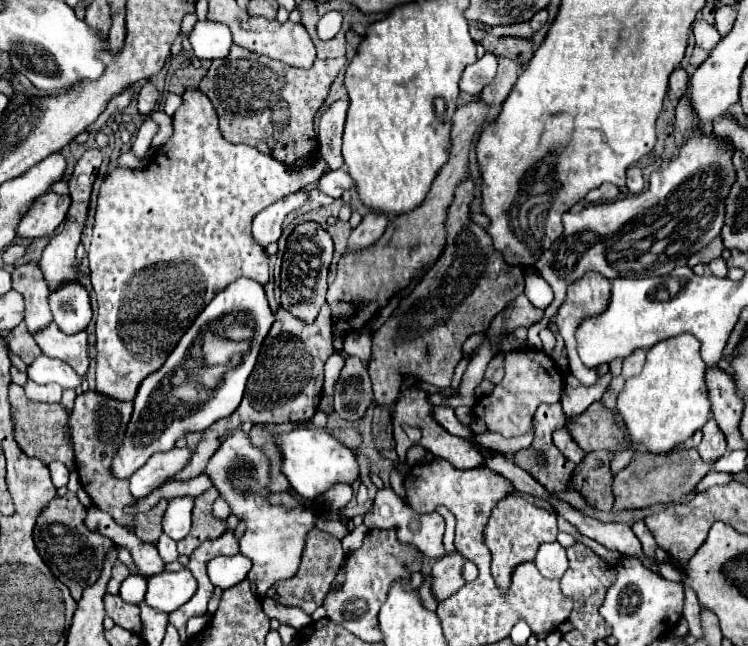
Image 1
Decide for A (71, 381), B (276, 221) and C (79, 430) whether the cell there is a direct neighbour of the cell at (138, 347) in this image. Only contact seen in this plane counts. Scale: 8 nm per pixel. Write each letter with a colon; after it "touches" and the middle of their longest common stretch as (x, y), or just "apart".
A: apart
B: touches (263, 210)
C: touches (112, 397)

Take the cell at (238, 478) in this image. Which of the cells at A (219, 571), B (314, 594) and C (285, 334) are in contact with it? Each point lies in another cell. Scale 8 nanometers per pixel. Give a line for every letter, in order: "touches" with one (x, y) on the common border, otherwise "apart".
A: touches (250, 560)
B: touches (298, 565)
C: touches (218, 447)

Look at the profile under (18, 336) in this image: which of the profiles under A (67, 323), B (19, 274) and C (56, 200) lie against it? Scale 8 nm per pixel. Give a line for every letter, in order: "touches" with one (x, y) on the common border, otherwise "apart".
A: apart
B: touches (28, 329)
C: apart

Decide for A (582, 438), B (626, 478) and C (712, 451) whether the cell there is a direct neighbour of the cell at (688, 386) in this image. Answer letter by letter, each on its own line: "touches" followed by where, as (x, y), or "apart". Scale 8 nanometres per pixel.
A: touches (628, 436)
B: touches (658, 453)
C: touches (705, 422)

